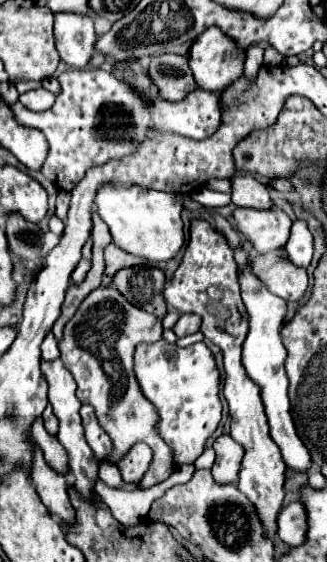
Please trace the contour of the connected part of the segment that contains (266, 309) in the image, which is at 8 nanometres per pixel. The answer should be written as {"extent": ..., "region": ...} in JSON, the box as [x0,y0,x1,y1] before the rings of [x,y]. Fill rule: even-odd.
{"extent":[239,255,311,471],"region":[[[249,255],[245,269],[239,273],[241,299],[245,305],[247,323],[249,323],[249,333],[243,343],[243,367],[245,367],[247,375],[257,385],[261,385],[261,399],[265,403],[265,413],[267,413],[269,427],[271,427],[271,439],[281,449],[285,465],[293,471],[307,471],[311,467],[311,457],[309,457],[307,447],[299,439],[297,429],[291,419],[291,413],[289,413],[289,407],[291,407],[289,397],[287,397],[289,381],[287,381],[287,373],[283,367],[287,351],[281,341],[281,329],[283,329],[285,315],[287,315],[287,303],[283,299],[271,295],[269,289],[265,287],[265,283],[251,271],[251,259],[253,259],[253,255]]]}

